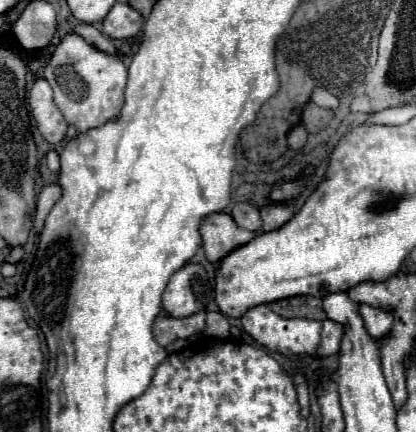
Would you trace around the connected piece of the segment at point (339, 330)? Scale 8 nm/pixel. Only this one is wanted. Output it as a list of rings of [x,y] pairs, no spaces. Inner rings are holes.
[[[331,320],[323,322],[323,330],[321,330],[321,344],[317,348],[315,358],[327,358],[337,354],[339,344],[341,344],[341,336],[343,336],[343,326]]]

